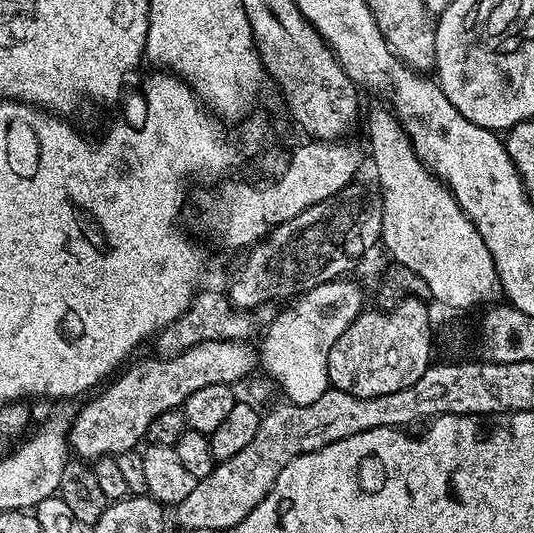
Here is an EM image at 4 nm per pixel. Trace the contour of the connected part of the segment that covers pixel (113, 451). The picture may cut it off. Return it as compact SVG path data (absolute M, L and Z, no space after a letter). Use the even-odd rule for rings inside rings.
M242 339L212 340L168 358L153 357L140 359L137 363L129 362L103 388L105 391L101 395L93 394L93 399L81 411L79 408L73 414L72 426L68 429L71 450L75 454L77 451L80 454L77 456L84 461L117 457L127 451L137 450L150 423L160 413L183 408L190 393L203 389L205 385L236 385L236 382L239 384L247 380L255 372L252 370L258 367L257 348L250 344Z

